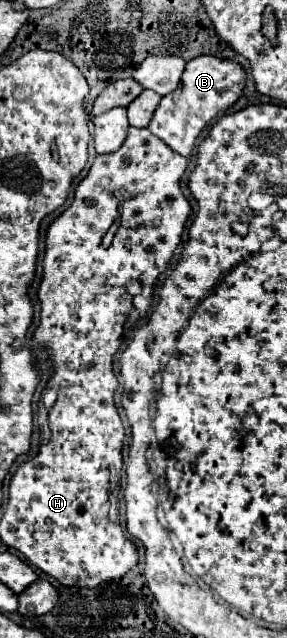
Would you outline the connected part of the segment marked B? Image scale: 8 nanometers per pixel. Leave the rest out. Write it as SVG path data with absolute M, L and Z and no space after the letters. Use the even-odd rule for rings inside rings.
M202 55L198 59L192 59L186 63L186 71L180 79L178 89L160 99L160 105L154 111L154 117L148 129L156 137L160 137L172 151L184 157L190 157L194 141L198 139L198 133L220 111L226 111L240 97L244 81L246 81L244 69L236 61L220 59L212 55Z

